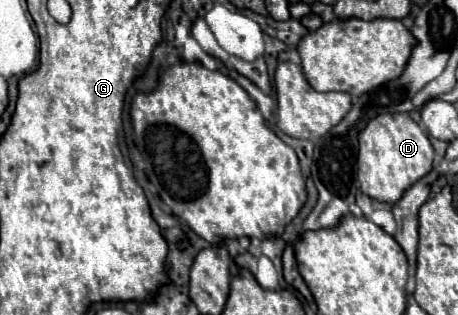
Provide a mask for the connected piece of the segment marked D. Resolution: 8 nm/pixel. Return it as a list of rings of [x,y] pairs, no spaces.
[[[377,115],[359,133],[359,183],[361,191],[381,203],[397,203],[409,185],[425,177],[433,167],[433,147],[421,127],[407,115]]]

